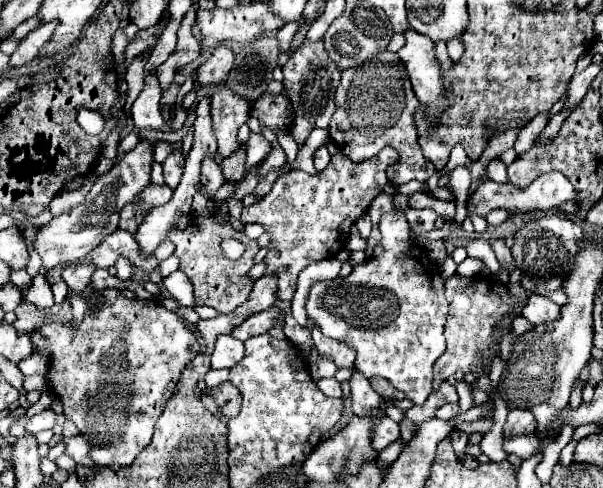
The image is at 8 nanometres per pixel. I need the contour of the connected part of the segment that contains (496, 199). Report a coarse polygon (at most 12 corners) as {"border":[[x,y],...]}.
{"border":[[548,172],[526,190],[482,184],[468,212],[546,212],[576,200],[564,174]]}

